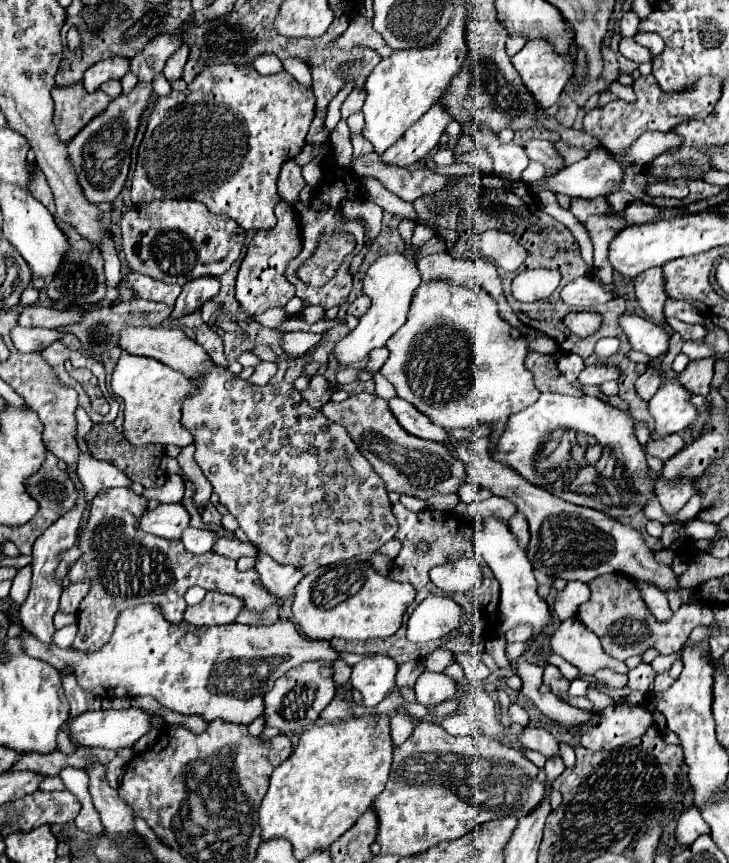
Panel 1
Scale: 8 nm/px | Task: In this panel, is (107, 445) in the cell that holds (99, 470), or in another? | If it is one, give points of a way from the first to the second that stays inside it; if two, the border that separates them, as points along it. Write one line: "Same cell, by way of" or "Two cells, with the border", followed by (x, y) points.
Two cells, with the border (92, 455), (98, 460), (105, 460), (107, 463), (113, 464), (116, 468), (119, 468), (119, 471), (124, 472), (128, 478), (131, 478), (133, 482)

